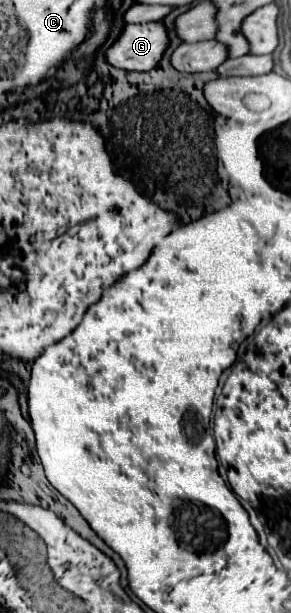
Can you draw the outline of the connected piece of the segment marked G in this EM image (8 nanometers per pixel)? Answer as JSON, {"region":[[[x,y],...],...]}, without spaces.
{"region":[[[162,22],[128,24],[106,52],[106,58],[116,68],[148,72],[160,64],[168,44],[170,38]]]}

